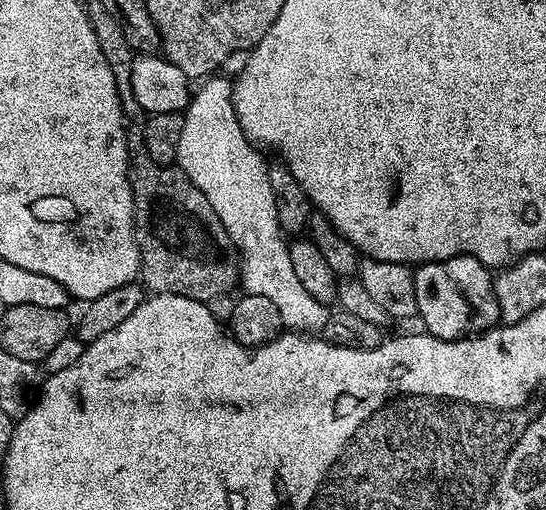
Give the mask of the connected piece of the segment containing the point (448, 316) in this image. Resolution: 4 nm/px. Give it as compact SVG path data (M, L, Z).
M457 254L447 260L423 262L413 270L416 317L421 318L424 333L455 340L483 334L501 322L497 297L493 291L494 275L490 267L466 254Z

